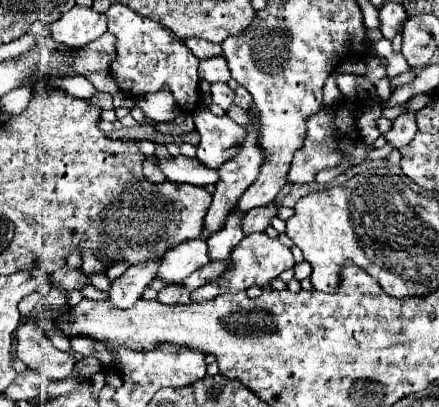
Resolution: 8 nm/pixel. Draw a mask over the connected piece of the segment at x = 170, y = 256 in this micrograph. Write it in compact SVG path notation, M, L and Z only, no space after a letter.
M204 239L186 241L166 251L162 265L158 269L158 277L166 283L176 283L194 273L196 269L200 269L202 265L206 265L208 261L208 245Z

